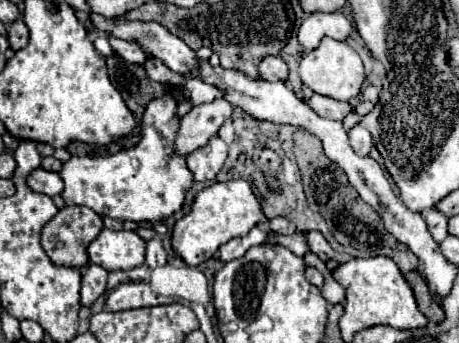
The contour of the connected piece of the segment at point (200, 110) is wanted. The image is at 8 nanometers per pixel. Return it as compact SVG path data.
M223 98L193 106L191 112L181 118L179 134L175 142L177 152L187 156L195 148L205 146L207 140L215 136L221 124L231 116L231 112L233 112L233 106Z

